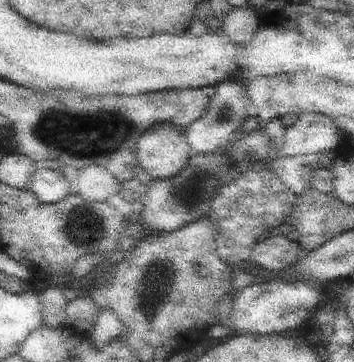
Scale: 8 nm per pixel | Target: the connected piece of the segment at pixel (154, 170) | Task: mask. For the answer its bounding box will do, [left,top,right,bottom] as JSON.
[137,121,191,179]

